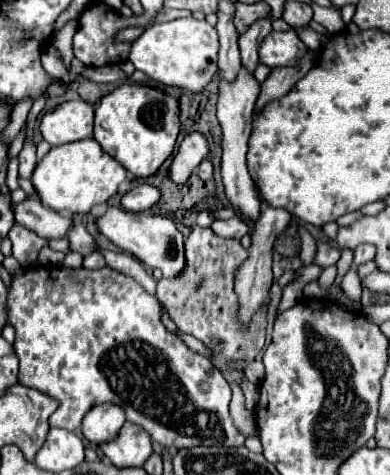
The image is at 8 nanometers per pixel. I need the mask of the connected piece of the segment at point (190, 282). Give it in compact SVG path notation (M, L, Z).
M195 226L187 236L185 246L185 272L175 276L173 280L161 278L157 284L157 298L167 308L171 320L185 334L195 336L213 352L211 364L223 372L235 372L233 362L241 362L247 366L257 358L265 344L265 328L267 328L267 304L257 310L257 316L249 322L249 328L241 328L237 324L237 294L233 290L235 272L241 262L247 260L247 250L239 244L239 240L227 240L213 236L211 228Z

